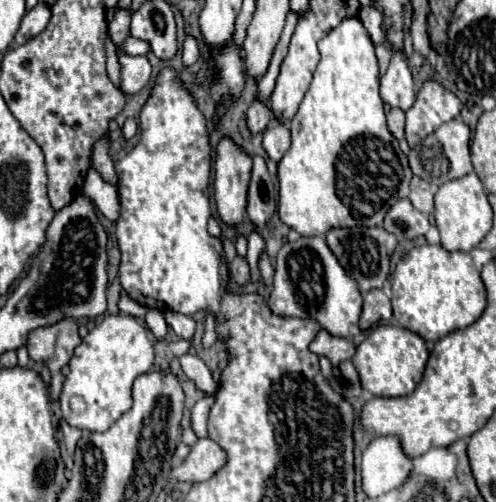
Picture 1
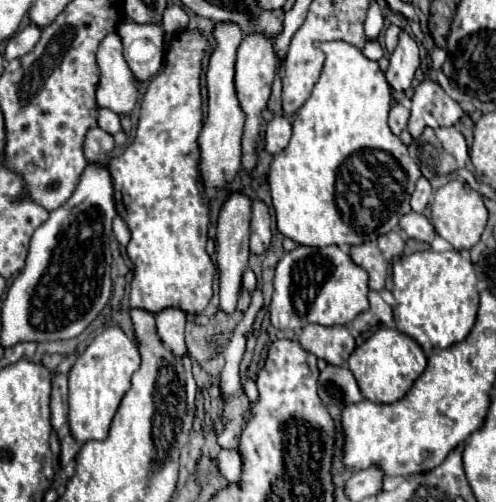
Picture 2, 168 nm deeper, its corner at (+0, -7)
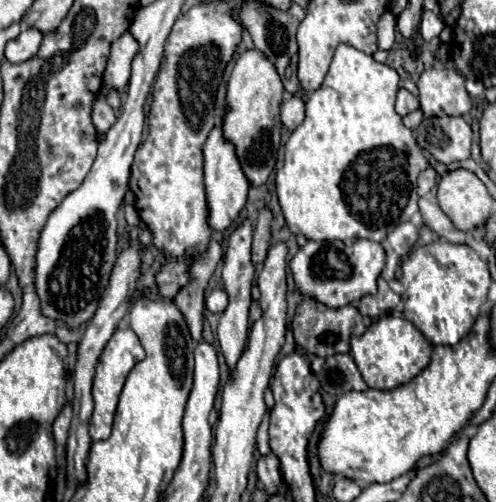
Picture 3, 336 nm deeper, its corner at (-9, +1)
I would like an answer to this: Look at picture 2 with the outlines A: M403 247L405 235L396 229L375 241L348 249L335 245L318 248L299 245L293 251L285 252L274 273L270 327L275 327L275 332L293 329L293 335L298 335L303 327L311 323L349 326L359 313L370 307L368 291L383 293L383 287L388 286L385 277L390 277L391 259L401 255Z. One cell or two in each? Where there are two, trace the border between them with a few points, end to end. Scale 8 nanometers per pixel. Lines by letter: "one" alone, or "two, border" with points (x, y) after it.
A: two, border (347, 249), (346, 251), (353, 260), (367, 273), (367, 286), (370, 289)

